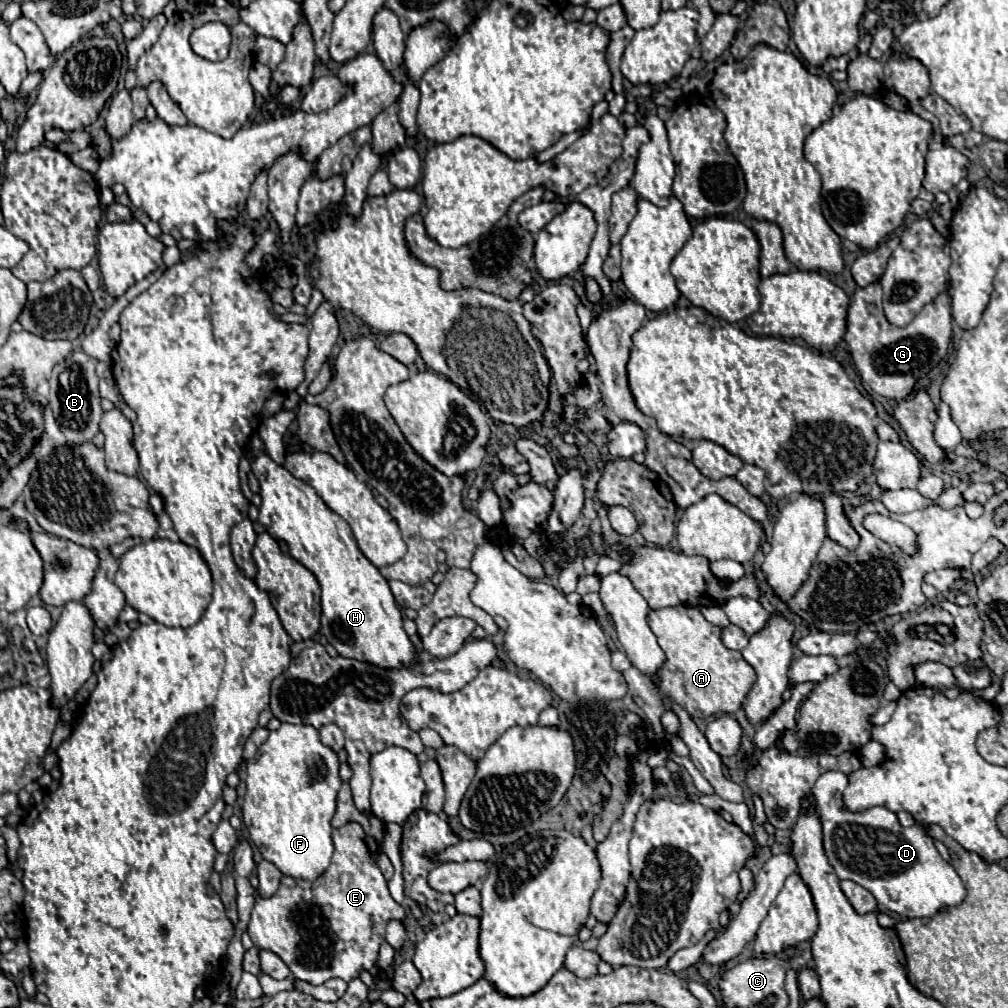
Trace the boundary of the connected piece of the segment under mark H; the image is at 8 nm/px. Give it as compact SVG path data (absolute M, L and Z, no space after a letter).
M268 454L256 456L252 472L260 480L262 496L258 522L270 536L284 540L290 556L316 576L322 588L322 634L338 654L378 668L408 668L408 664L416 664L416 646L404 632L402 612L388 580L360 552L346 520L332 512L312 486L294 478Z

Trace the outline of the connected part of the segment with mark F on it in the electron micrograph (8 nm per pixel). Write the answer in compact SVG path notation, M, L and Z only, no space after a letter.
M282 724L270 732L268 740L258 748L256 756L246 764L246 798L242 806L242 820L248 828L250 840L260 848L262 858L272 862L284 876L316 880L326 872L334 844L332 844L332 816L336 812L336 796L340 790L338 756L332 748L320 742L318 730L308 724Z

